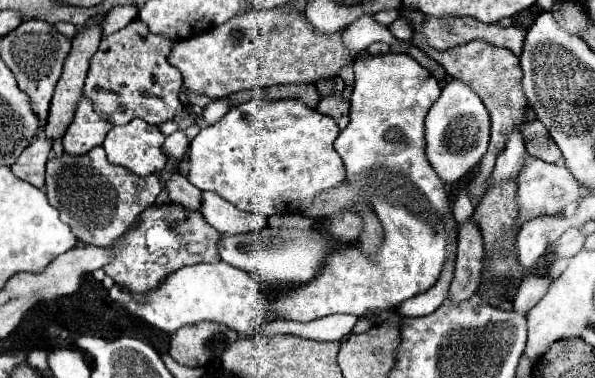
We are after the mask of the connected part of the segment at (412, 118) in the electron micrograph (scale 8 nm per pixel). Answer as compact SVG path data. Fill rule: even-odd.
M367 55L355 59L355 83L349 109L349 125L335 139L335 151L343 157L347 187L351 193L375 193L375 211L385 229L385 243L381 253L375 259L369 259L361 253L360 246L338 246L335 253L327 255L319 275L305 283L303 287L283 289L277 295L261 293L257 281L249 273L233 269L223 261L207 265L181 267L177 273L169 275L155 293L147 297L133 297L119 285L113 285L109 297L121 307L129 309L133 315L143 317L147 323L159 327L161 331L175 333L181 327L197 325L203 321L215 321L227 325L239 335L255 335L257 329L273 319L291 319L291 321L313 321L333 313L351 313L361 317L369 309L397 309L399 303L411 299L419 293L425 293L435 285L447 259L447 231L443 217L451 207L451 201L445 193L445 183L437 177L429 161L425 159L425 139L423 139L423 119L429 107L437 101L441 87L437 79L423 69L411 55Z

